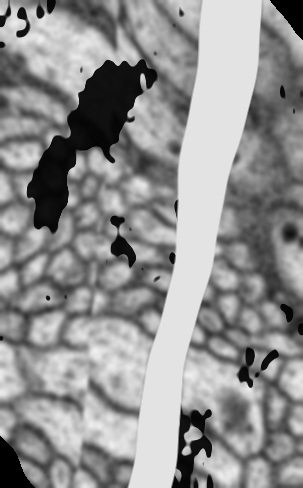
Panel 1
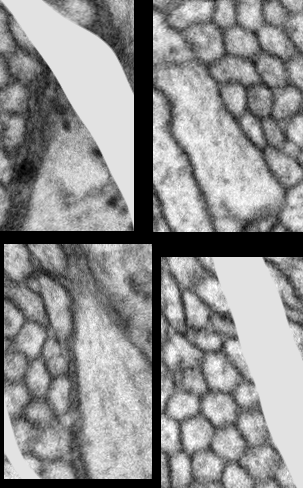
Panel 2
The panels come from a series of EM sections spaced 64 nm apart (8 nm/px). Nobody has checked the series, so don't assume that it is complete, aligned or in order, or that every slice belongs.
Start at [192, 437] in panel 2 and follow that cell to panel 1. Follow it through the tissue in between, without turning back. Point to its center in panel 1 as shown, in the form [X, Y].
[0, 254]

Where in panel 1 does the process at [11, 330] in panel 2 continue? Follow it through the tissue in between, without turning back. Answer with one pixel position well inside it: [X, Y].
[26, 154]

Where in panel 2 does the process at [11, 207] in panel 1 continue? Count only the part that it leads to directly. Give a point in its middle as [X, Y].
[220, 410]

